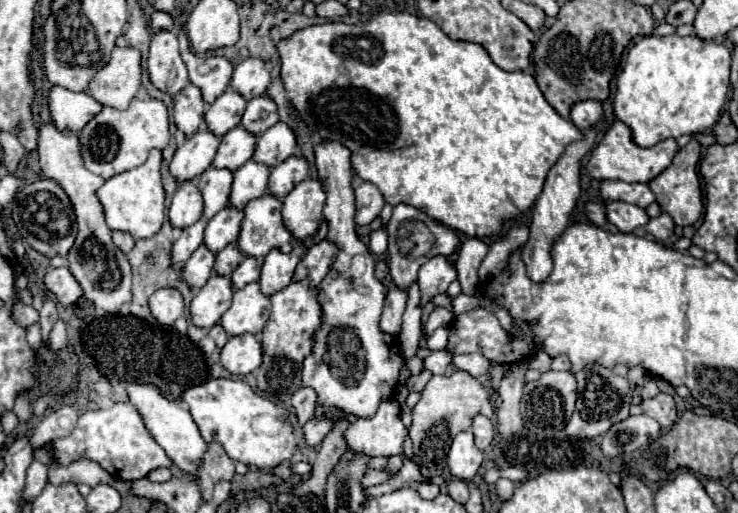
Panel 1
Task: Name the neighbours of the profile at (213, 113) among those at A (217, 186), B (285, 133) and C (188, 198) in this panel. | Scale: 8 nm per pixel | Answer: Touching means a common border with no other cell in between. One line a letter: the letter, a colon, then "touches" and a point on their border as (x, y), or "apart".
A: apart
B: apart
C: apart

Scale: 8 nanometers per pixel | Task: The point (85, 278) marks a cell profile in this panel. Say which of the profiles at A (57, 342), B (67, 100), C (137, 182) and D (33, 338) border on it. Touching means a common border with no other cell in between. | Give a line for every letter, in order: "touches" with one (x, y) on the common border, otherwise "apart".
A: apart
B: touches (61, 130)
C: touches (102, 207)
D: apart

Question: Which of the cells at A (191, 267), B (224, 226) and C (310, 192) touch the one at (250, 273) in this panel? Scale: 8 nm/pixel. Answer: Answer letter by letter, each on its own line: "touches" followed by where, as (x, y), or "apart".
A: apart
B: apart
C: apart

